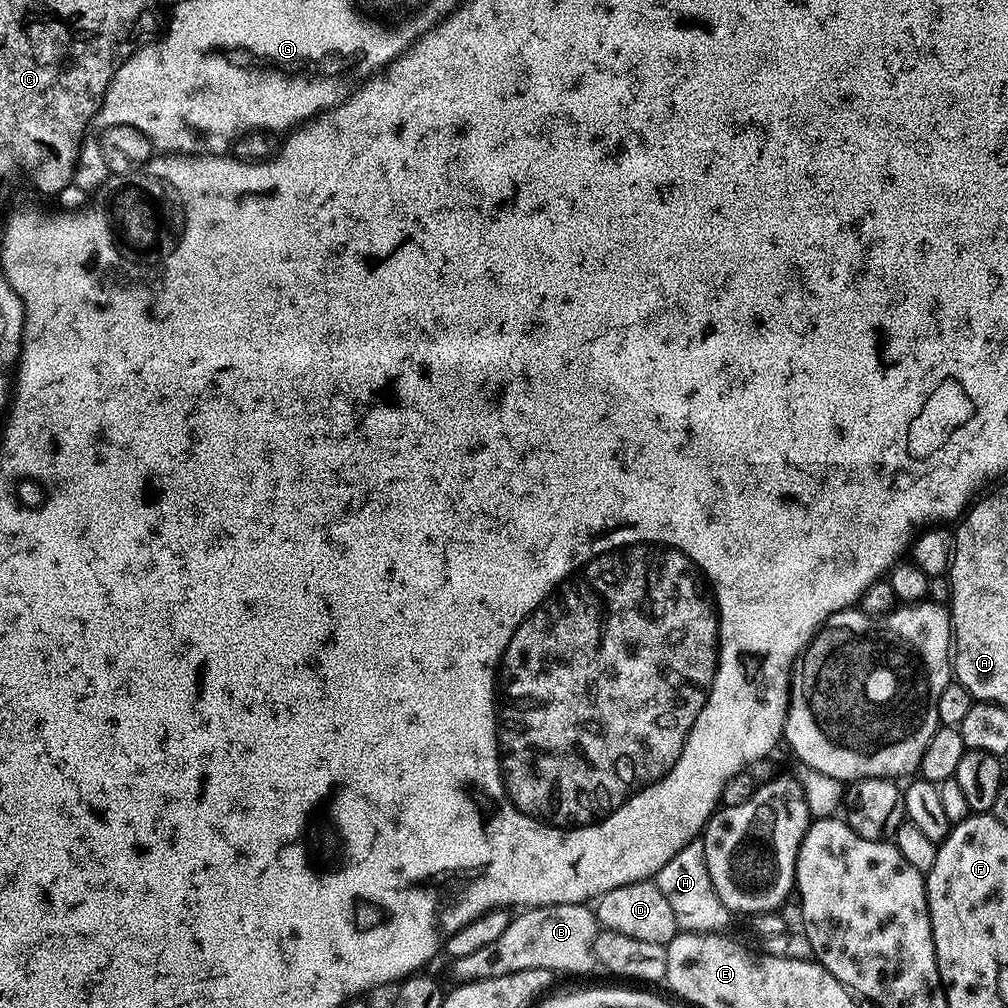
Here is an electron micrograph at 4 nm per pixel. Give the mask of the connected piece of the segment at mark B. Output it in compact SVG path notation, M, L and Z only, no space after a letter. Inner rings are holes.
M547 904L545 908L528 908L521 916L513 915L500 937L482 947L474 954L458 957L451 961L452 972L462 980L485 980L486 978L502 978L506 974L514 974L522 970L549 968L554 974L560 972L588 972L597 967L596 956L592 947L596 941L598 925L596 913L588 904Z

